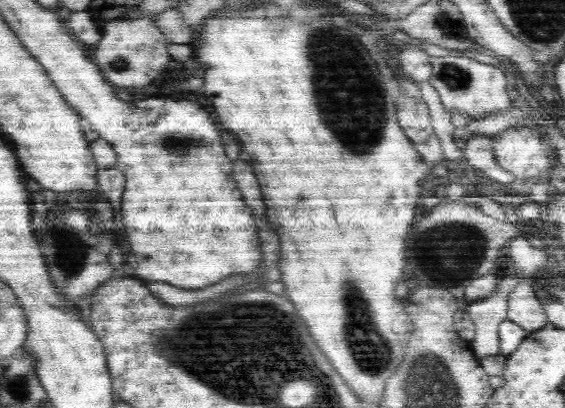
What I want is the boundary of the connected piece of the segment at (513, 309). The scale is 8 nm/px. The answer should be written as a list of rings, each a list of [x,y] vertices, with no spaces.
[[[533,276],[519,279],[508,295],[507,318],[528,333],[544,329],[549,324],[545,304],[533,292]]]

